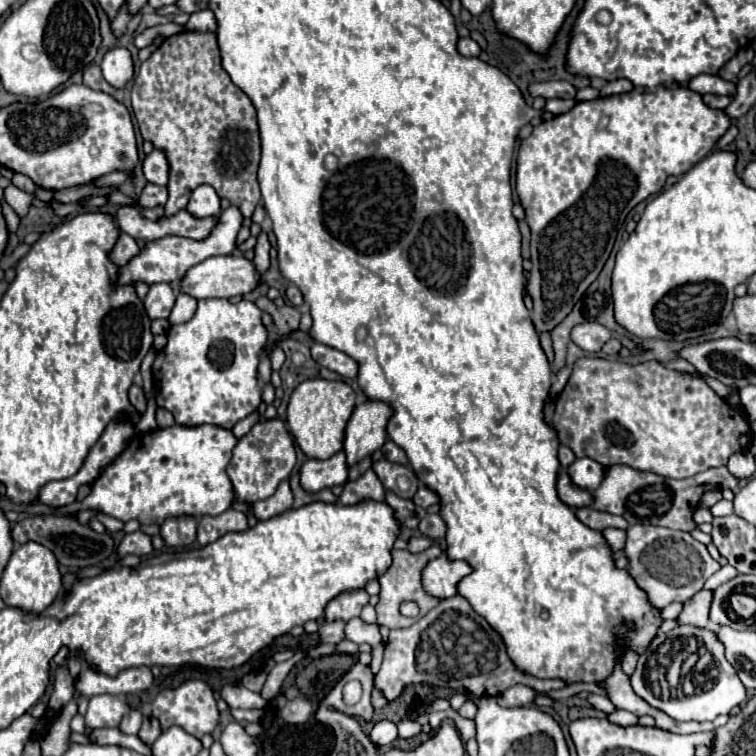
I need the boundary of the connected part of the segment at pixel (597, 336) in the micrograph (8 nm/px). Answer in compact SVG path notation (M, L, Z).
M580 323L572 329L570 339L584 351L600 351L612 333L600 323Z

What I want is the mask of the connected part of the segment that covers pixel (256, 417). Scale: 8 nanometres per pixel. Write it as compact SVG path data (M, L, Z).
M258 410L254 411L246 418L240 420L232 429L233 434L236 438L240 439L260 420L260 414Z

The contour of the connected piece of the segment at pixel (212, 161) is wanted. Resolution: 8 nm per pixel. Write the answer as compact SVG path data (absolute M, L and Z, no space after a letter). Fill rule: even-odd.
M184 31L166 37L164 43L142 61L140 73L132 85L132 109L142 137L152 141L154 147L164 149L170 161L170 197L166 203L166 217L184 209L190 193L202 183L212 185L216 193L238 207L244 217L252 217L260 203L257 170L261 144L256 109L252 113L248 95L240 91L222 69L214 33ZM226 129L240 129L242 133L248 133L254 143L246 167L234 175L228 175L220 161Z

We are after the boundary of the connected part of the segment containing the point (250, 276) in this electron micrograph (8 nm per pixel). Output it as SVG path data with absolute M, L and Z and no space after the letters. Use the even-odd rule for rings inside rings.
M226 255L226 257L208 257L206 261L192 267L180 281L180 291L196 299L210 299L210 297L230 299L234 295L246 295L254 291L260 283L262 283L260 275L256 273L256 267L252 261L248 261L242 255Z

